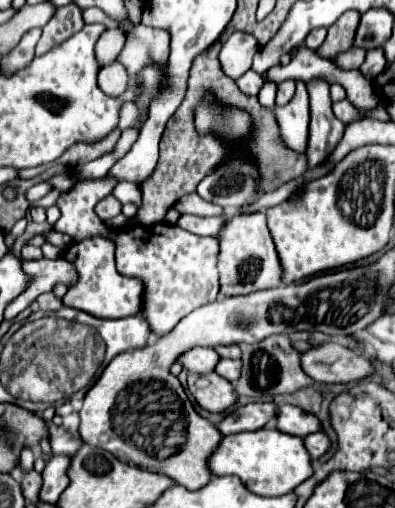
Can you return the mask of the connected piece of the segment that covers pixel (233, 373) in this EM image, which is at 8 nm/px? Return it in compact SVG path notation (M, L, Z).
M219 359L219 365L215 365L215 373L219 373L231 385L235 385L241 373L241 361L239 359Z

